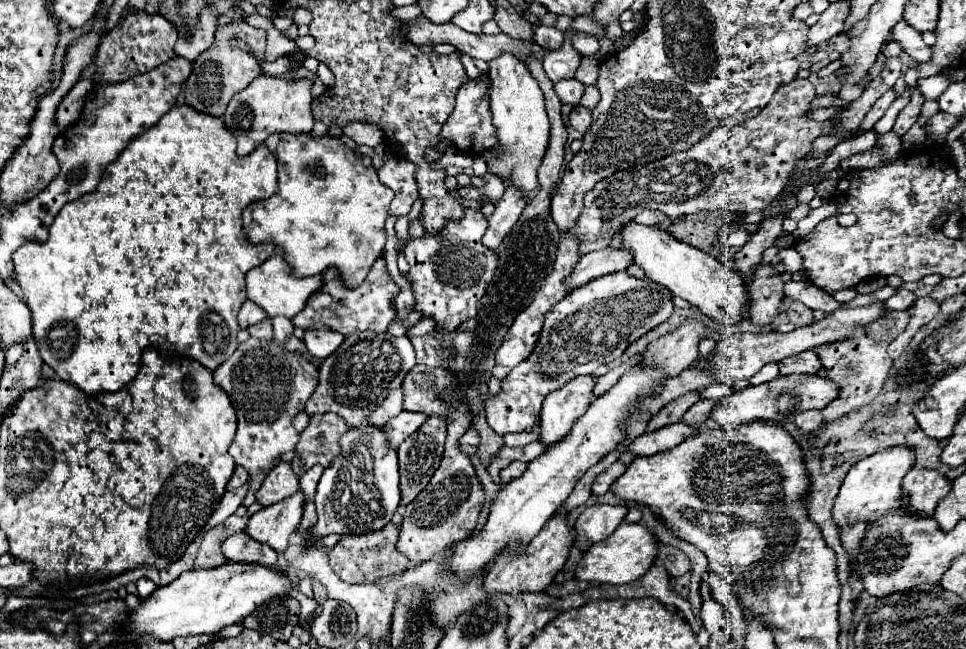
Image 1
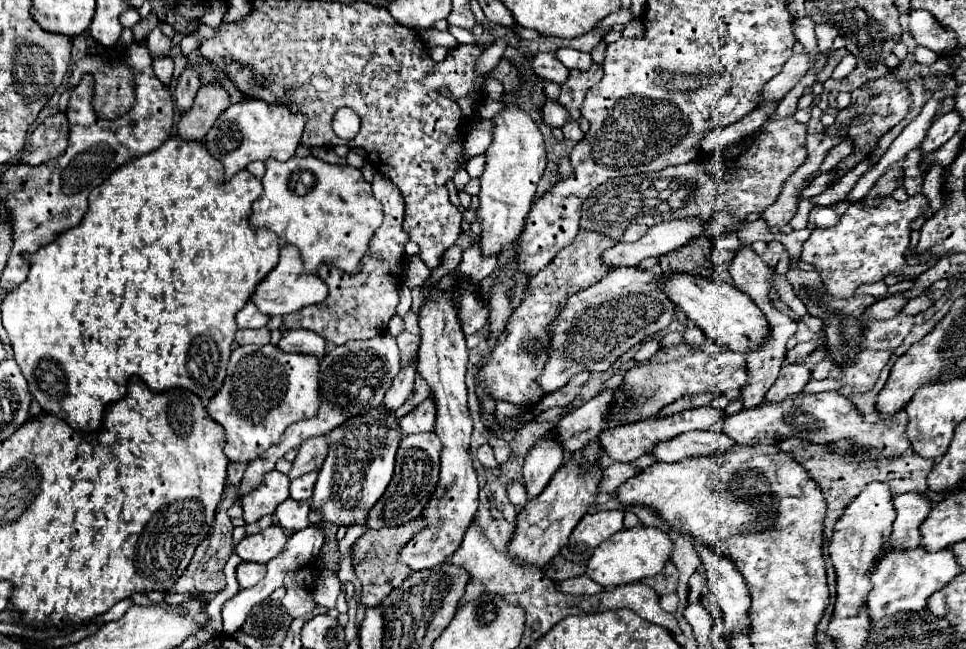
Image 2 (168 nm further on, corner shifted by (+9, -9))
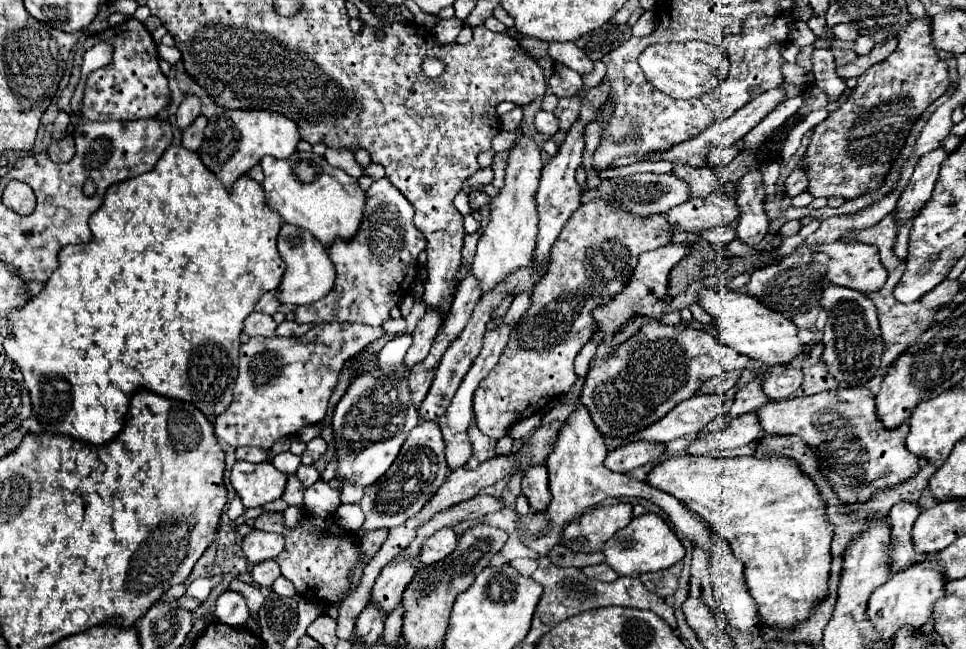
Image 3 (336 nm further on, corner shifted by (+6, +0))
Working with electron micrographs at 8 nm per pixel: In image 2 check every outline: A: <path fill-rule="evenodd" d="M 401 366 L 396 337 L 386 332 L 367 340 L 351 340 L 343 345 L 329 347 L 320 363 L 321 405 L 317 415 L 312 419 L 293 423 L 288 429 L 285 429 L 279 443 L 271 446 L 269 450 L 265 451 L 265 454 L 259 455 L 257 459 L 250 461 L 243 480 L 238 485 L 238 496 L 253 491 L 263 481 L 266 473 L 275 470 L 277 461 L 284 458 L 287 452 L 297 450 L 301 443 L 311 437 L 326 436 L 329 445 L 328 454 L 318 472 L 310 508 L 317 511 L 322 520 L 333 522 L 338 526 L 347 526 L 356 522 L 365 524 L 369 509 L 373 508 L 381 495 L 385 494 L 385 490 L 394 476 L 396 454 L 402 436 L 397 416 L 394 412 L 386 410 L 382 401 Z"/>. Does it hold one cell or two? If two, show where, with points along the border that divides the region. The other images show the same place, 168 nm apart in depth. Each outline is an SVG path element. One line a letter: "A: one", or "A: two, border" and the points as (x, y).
A: two, border (382, 404), (367, 410), (363, 414), (356, 414), (344, 420), (335, 426), (327, 436)

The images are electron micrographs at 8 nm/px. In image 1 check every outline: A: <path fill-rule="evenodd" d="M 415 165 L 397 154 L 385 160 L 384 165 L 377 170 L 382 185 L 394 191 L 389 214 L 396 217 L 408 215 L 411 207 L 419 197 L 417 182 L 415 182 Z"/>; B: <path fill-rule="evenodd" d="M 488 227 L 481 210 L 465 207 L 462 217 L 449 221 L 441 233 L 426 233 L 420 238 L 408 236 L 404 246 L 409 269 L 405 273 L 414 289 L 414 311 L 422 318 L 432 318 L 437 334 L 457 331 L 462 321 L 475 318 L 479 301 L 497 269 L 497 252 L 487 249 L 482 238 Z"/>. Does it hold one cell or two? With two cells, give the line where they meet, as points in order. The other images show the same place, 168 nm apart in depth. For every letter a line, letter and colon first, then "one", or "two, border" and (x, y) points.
A: one
B: one

